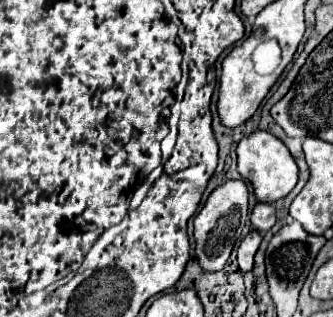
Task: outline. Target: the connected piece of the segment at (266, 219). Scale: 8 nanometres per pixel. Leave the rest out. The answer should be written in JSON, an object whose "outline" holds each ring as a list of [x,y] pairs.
{"outline":[[[257,204],[251,212],[251,224],[259,232],[267,232],[275,224],[275,208],[273,204]]]}

